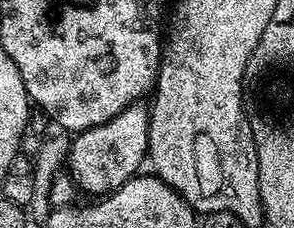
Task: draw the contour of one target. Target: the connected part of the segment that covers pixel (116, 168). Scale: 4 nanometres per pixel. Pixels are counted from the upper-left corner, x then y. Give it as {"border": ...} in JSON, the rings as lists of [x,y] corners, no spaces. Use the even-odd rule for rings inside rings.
{"border":[[[138,102],[127,106],[119,114],[107,122],[85,132],[78,132],[72,137],[67,153],[67,172],[72,177],[73,183],[83,193],[90,192],[90,197],[101,198],[110,192],[117,191],[133,176],[142,171],[149,150],[149,108],[144,103]]]}

